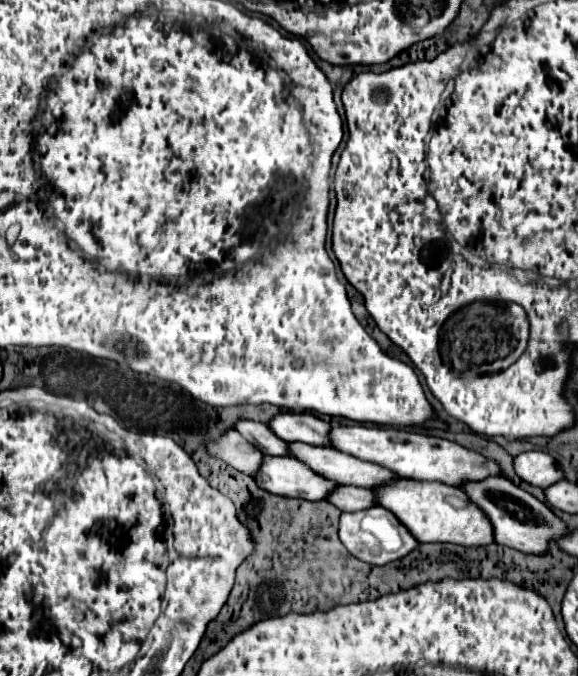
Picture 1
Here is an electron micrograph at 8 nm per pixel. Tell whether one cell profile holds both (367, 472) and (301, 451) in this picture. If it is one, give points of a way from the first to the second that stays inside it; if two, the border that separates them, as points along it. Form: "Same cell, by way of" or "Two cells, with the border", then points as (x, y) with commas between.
Same cell, by way of (335, 469)

